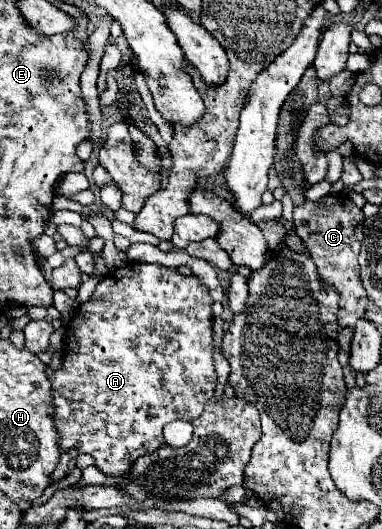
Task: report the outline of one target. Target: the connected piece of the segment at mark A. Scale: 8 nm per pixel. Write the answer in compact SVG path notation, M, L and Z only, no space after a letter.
M127 263L125 267L115 269L107 277L103 277L99 281L99 285L95 287L95 293L91 295L91 299L77 307L77 311L67 327L61 369L57 369L57 371L47 369L47 375L51 381L51 393L53 393L53 407L55 407L53 421L55 421L55 427L59 433L61 451L75 449L77 453L87 453L95 459L95 467L101 473L105 473L109 477L121 477L131 471L133 463L141 455L149 455L163 445L163 427L167 423L175 421L175 419L191 421L191 419L199 417L203 413L205 403L215 395L215 385L217 385L217 373L215 373L215 365L213 365L211 305L213 305L213 299L209 295L209 289L199 281L199 277L195 277L195 275L185 277L185 275L177 273L177 269L173 269L173 267L163 267L157 263L153 263L153 265L151 263Z

